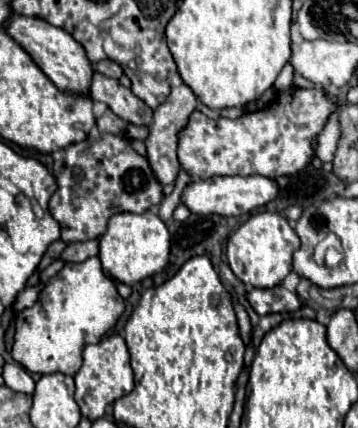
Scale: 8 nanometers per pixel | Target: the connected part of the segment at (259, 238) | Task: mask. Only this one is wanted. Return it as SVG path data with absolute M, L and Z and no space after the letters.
M258 212L250 216L226 244L226 258L236 278L252 288L272 288L278 286L292 270L292 254L300 248L300 240L294 228L282 214Z

